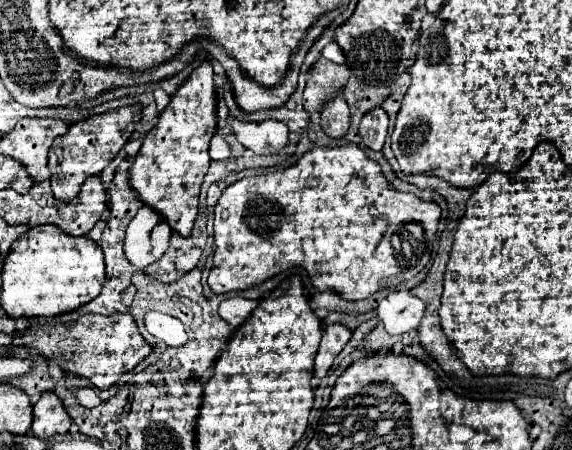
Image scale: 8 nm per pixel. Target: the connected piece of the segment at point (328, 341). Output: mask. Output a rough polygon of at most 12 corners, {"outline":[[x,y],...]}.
{"outline":[[328,324],[314,358],[314,376],[322,378],[350,340],[344,324]]}

